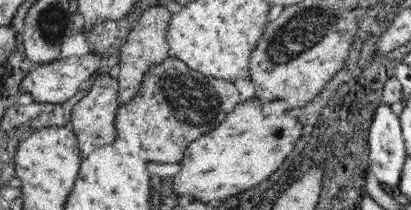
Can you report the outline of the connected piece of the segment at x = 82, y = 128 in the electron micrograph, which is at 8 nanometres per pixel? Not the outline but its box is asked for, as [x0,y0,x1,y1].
[69,74,120,158]

